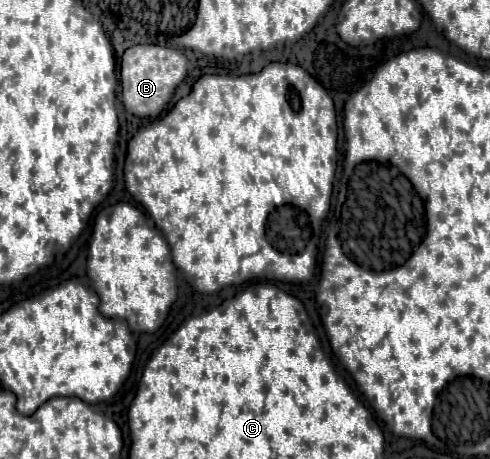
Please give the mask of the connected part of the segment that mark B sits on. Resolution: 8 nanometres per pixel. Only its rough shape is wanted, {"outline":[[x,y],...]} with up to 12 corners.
{"outline":[[136,44],[120,60],[122,104],[158,116],[186,76],[180,50]]}

